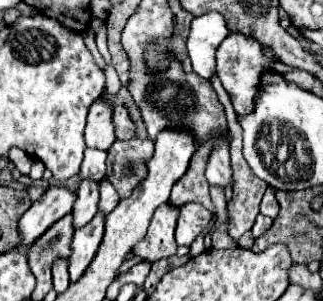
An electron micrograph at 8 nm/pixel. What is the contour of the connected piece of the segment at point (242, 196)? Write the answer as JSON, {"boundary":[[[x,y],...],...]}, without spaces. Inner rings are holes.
{"boundary":[[[214,75],[211,78],[211,84],[215,92],[217,92],[217,96],[219,96],[221,104],[225,106],[228,132],[231,132],[231,136],[233,136],[229,142],[229,148],[231,168],[233,168],[233,180],[235,180],[235,186],[233,186],[233,190],[235,190],[235,192],[233,192],[233,200],[229,202],[229,218],[231,218],[231,222],[229,222],[229,236],[237,240],[237,238],[239,238],[243,232],[251,230],[253,238],[256,239],[263,235],[273,224],[273,220],[271,218],[259,214],[259,204],[261,204],[261,198],[263,198],[263,194],[265,194],[265,190],[267,190],[267,182],[263,182],[261,178],[255,178],[255,174],[251,174],[251,168],[247,166],[247,160],[243,158],[243,131],[241,126],[239,126],[239,122],[237,122],[237,114],[235,114],[235,110],[233,110],[233,106],[231,106],[231,100],[229,100],[229,96],[227,96],[227,90],[225,90],[225,88],[222,86],[222,83],[217,75]],[[255,216],[257,216],[256,220]],[[251,226],[253,226],[252,229]]]}

